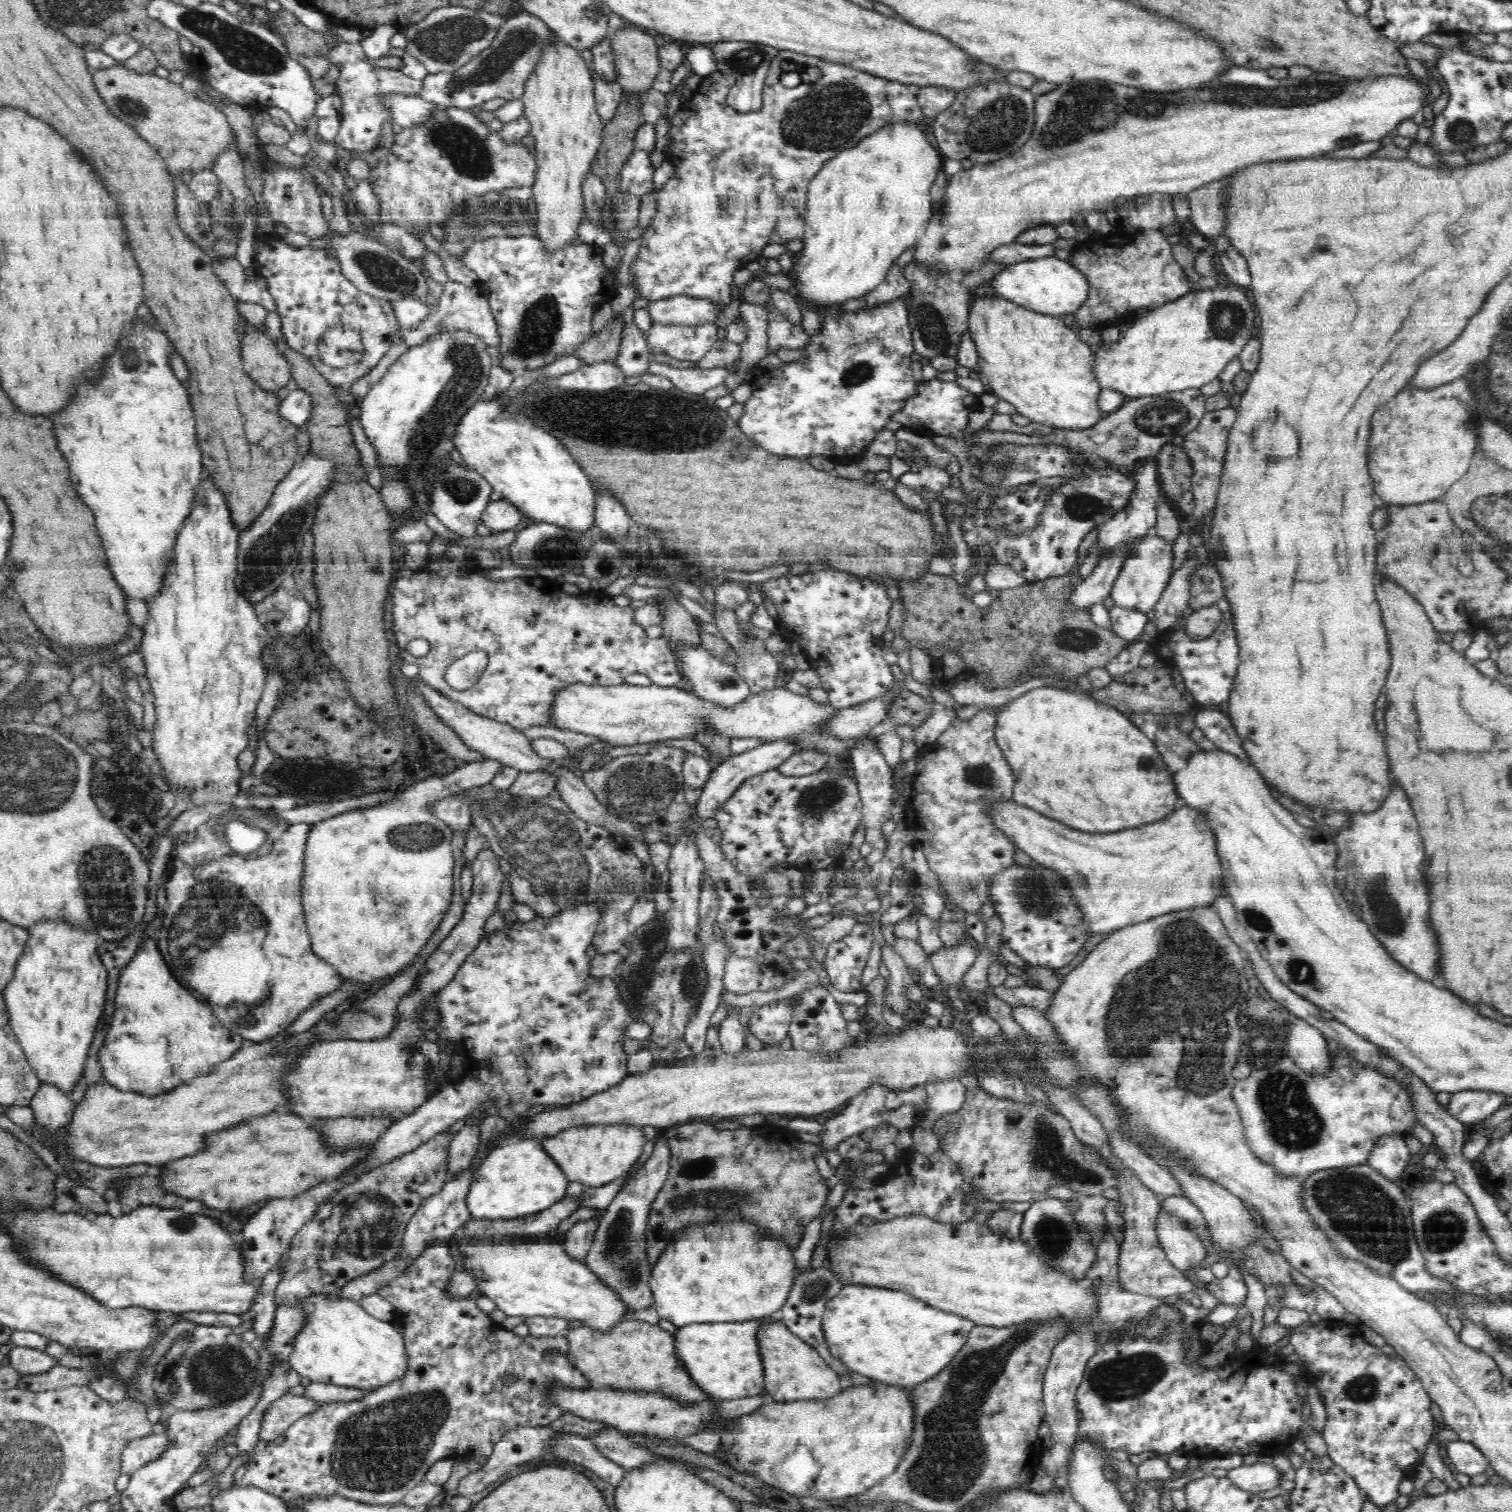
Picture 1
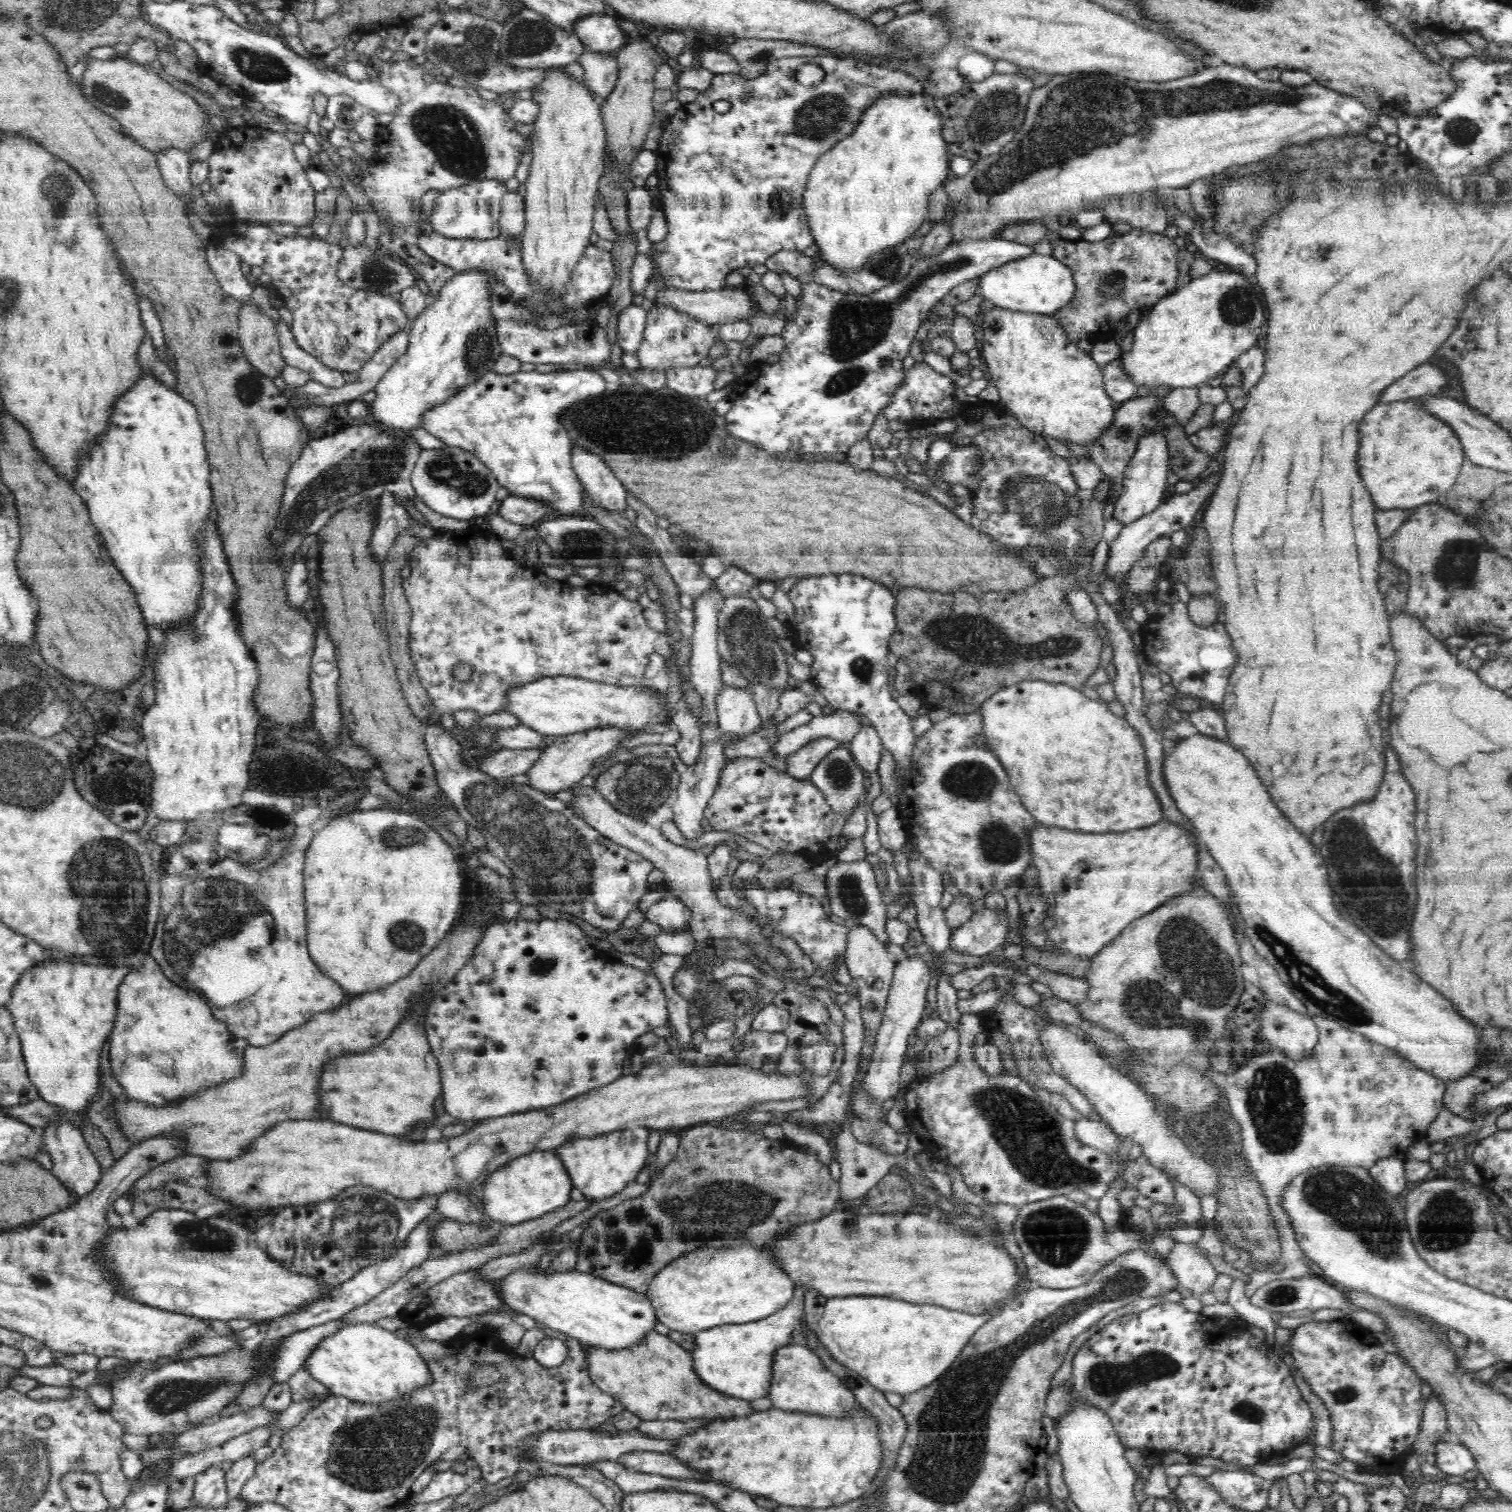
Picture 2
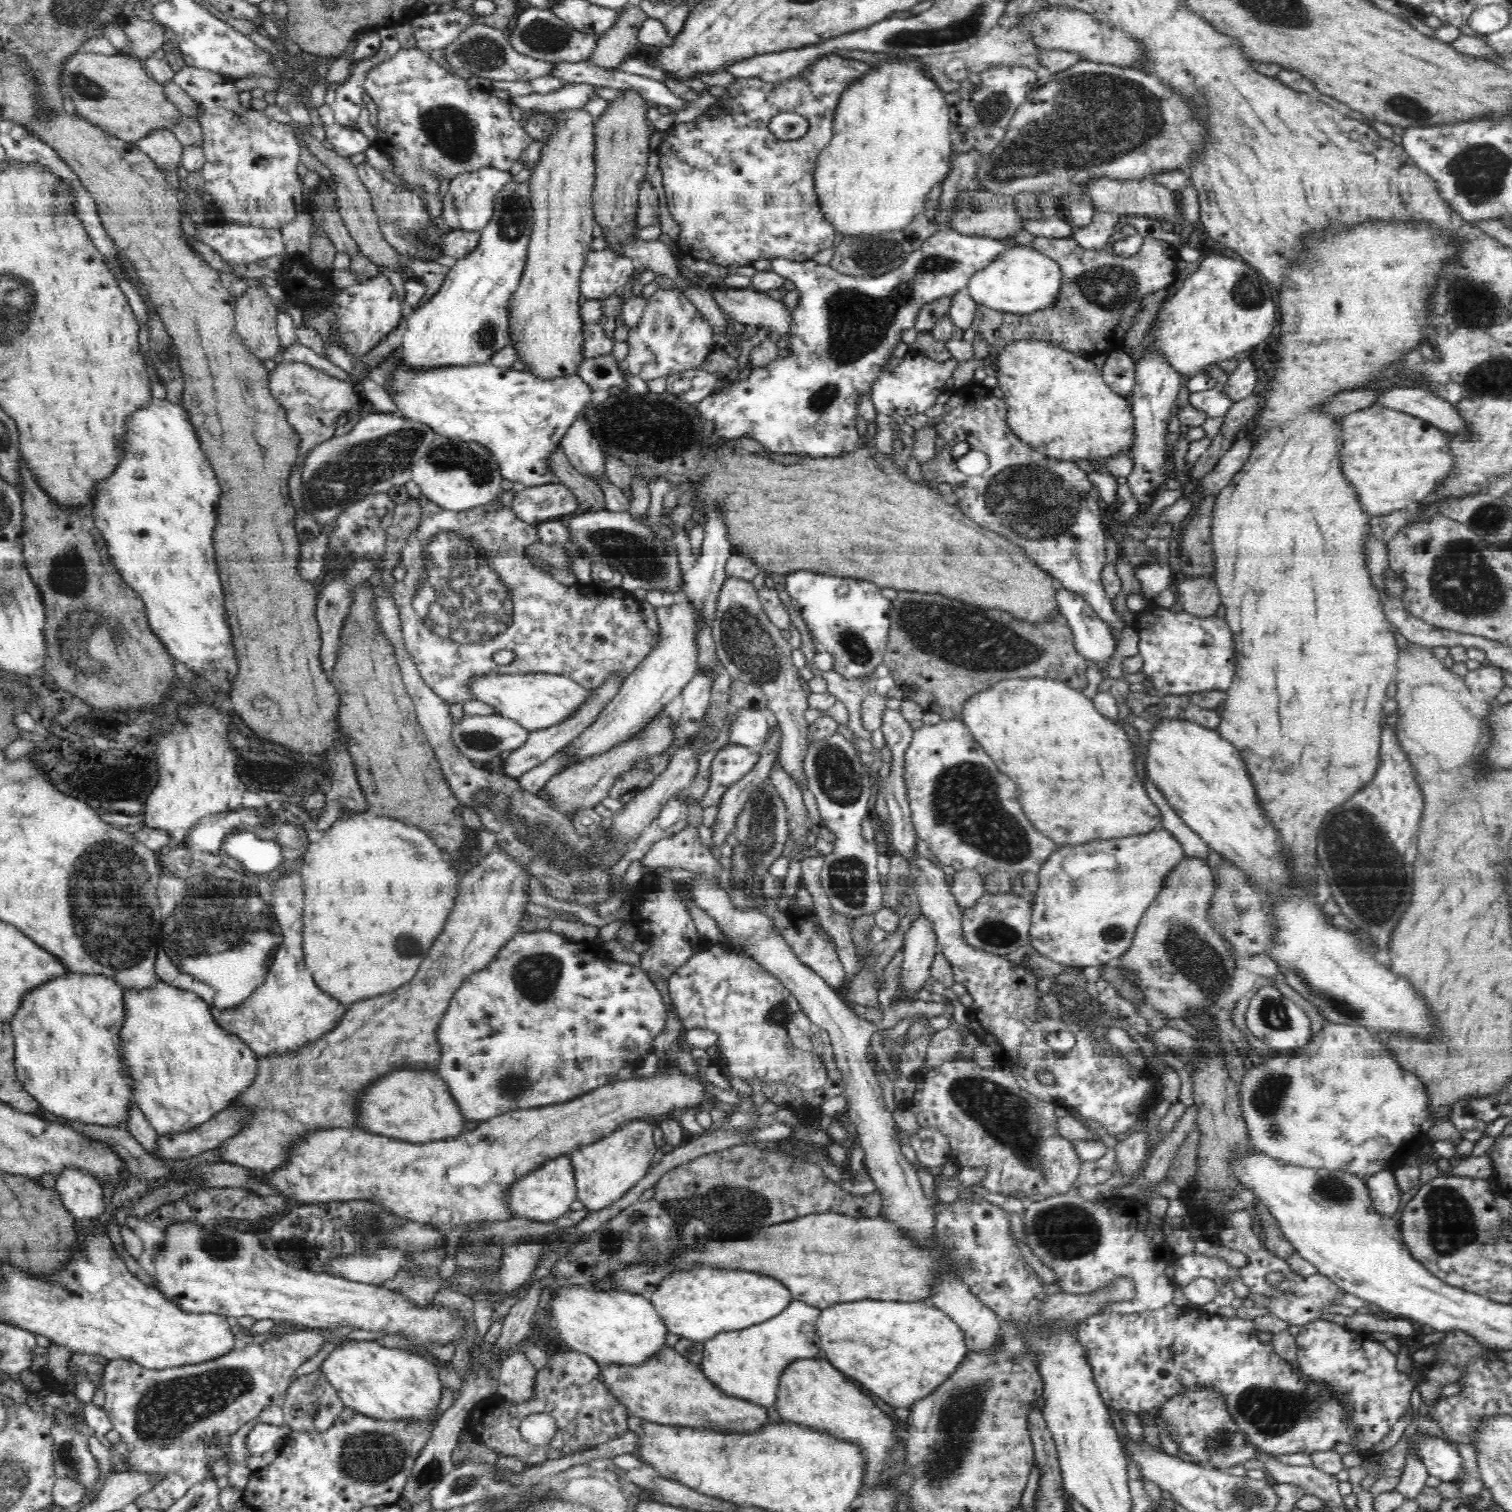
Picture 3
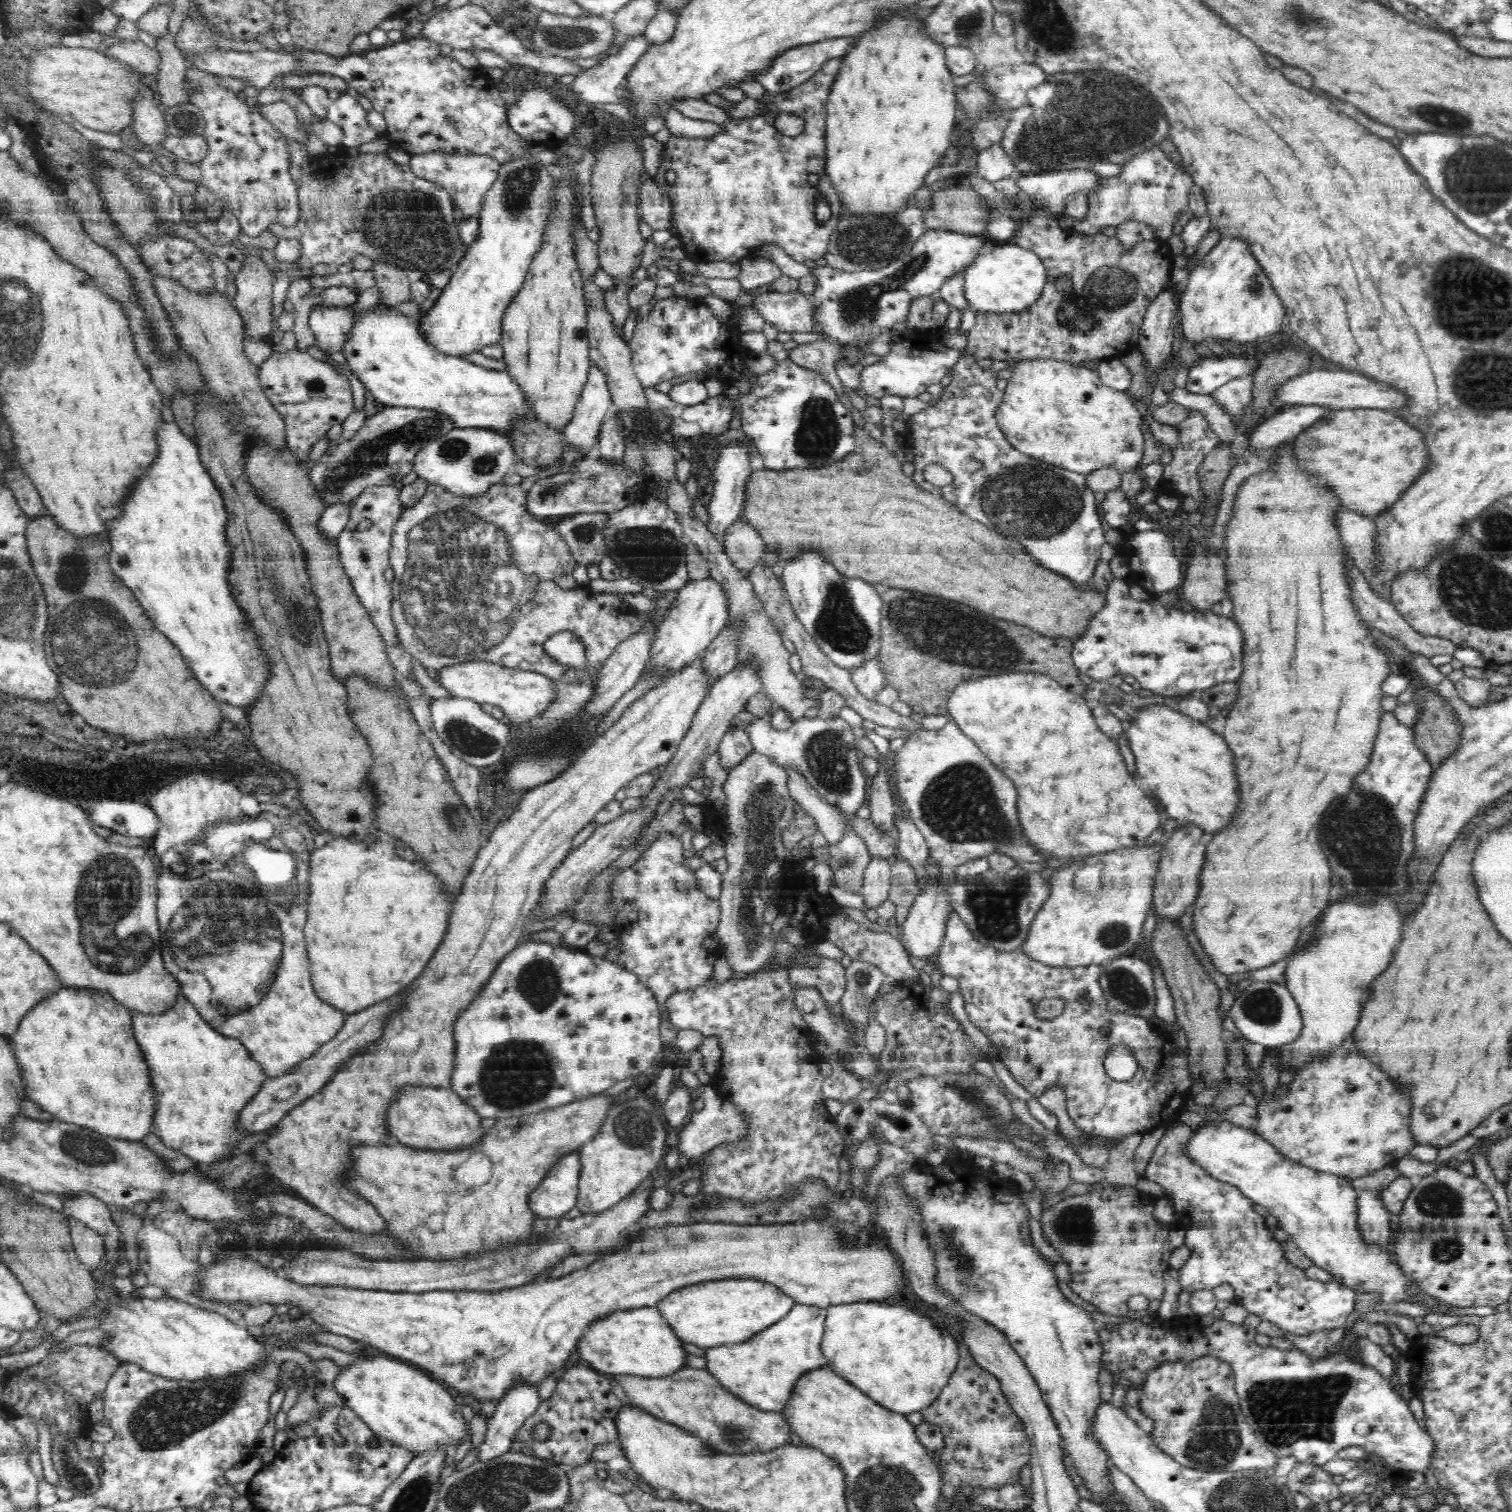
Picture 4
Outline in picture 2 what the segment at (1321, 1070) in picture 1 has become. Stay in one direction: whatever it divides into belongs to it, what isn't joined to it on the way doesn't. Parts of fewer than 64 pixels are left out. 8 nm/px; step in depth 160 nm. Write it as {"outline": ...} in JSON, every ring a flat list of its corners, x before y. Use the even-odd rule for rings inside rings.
{"outline":[[1270,999,1260,1011,1260,1030,1271,1046,1278,1047,1296,1061,1310,1058,1319,1039,1312,1016,1300,1014]]}

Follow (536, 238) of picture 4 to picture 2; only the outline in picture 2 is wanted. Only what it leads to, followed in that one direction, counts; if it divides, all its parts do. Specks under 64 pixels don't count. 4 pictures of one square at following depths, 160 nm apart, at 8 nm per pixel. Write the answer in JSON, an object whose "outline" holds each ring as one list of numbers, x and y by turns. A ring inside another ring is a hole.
{"outline":[[473,270,469,271,457,271,451,279,448,279,443,287,437,292,433,304,428,305,416,318,410,323,410,334,409,334,409,343,406,349,406,352,403,355,400,355,400,358,394,362,392,366,384,373,384,376,380,379,380,382,376,384,376,394,378,394,378,400,372,402,372,414,374,414,374,420,382,424,382,429,384,430,404,430,406,432,412,432,412,428,420,428,420,418,424,420,424,414,432,408,436,408,438,404,444,404,446,400,456,396,458,392,462,392,464,388,467,388,468,385,476,384,476,380,486,376,488,372,492,372,495,367,495,362,503,355,502,347,500,346,500,341,497,337,497,319,492,315,490,311,490,302,489,300,495,298,494,295,490,293,490,284,492,284,492,277,489,274,484,274,482,272,475,272]]}

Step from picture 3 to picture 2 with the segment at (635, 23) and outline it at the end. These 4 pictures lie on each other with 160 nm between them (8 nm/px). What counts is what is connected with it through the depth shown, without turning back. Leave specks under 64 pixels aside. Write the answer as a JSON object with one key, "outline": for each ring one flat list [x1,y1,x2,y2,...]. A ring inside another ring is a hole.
{"outline":[[586,50,577,59,584,70,584,84,597,98,607,100,617,84,616,52,610,56]]}

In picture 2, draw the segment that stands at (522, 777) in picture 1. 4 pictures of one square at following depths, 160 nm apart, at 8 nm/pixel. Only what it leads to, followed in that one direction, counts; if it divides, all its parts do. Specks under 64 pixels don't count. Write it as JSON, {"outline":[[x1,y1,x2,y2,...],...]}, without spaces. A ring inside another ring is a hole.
{"outline":[[614,728,592,729,582,733,574,733,556,737,556,740,543,749,540,758,533,763,532,768,525,773,529,778,529,788,542,793,555,794,566,790,580,782,590,774,590,769,601,759,620,748,620,742,628,738,628,732,619,732]]}

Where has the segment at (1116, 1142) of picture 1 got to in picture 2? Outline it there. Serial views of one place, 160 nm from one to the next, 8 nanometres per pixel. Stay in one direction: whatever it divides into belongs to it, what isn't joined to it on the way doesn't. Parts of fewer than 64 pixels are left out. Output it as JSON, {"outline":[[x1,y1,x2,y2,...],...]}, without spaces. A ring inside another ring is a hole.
{"outline":[[1094,1117,1073,1121,1075,1133,1080,1142,1092,1148,1100,1149,1108,1154,1117,1154,1121,1137,1110,1129,1102,1120]]}

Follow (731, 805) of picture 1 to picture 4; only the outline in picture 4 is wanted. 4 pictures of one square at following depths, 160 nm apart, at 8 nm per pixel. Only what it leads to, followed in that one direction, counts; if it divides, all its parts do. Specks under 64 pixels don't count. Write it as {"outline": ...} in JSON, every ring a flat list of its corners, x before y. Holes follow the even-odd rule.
{"outline":[[737,727,728,730,724,734,716,751,721,756,722,767,728,771,739,762,742,762,746,755,754,750,745,728]]}

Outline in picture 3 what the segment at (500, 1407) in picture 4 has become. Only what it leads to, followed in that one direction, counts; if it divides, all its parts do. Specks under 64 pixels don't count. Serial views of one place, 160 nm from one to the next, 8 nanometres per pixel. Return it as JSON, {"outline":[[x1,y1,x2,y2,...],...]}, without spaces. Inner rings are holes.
{"outline":[[516,1351,508,1355,501,1362,499,1368,499,1385,497,1394,504,1399,511,1400,512,1404,520,1404,532,1398,534,1394,533,1380,536,1369,524,1353]]}

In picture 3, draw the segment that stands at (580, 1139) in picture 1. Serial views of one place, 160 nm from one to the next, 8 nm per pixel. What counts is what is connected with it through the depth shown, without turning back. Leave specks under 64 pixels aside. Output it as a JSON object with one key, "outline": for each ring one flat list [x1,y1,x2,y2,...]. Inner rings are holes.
{"outline":[[646,1121,628,1122,600,1140,580,1146,569,1154,577,1187,577,1200,587,1210,599,1211,616,1202,647,1173,657,1150,652,1138,654,1127,653,1123]]}

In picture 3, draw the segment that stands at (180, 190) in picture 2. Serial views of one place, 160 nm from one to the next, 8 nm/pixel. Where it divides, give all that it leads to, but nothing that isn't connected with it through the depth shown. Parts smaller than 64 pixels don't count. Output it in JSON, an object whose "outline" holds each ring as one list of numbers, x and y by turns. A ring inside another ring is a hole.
{"outline":[[154,130,134,144,148,154,160,170,177,171,181,164,183,144,170,130]]}

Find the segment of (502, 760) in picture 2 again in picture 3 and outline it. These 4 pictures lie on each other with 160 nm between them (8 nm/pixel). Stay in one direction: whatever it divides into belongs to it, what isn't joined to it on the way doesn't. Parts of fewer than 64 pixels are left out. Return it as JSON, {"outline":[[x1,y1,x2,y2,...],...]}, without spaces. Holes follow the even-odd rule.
{"outline":[[608,680,608,682,604,682,602,686,594,690,592,698,590,698,590,700,586,700,581,710,568,721,562,721,558,725,551,726,550,729,529,731,526,742,516,750,510,751,504,756,503,774,506,774,508,777,519,778,522,774,528,772,528,770,532,770,534,766,538,766,538,764,546,762,548,758,552,758,552,755,556,754,556,751,560,750,560,748,566,743,572,742,572,740,576,738,576,736,579,735,585,727,588,727,592,722,596,722,604,706,606,706,606,704,608,704,616,694,618,694,620,686,620,681]]}

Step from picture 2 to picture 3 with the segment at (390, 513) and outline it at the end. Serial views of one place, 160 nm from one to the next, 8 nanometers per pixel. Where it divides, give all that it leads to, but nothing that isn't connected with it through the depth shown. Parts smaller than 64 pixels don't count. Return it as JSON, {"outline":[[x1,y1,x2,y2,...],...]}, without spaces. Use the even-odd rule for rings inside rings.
{"outline":[[358,560,351,570,340,578,330,580,326,587,322,589,317,596,316,616,320,627,320,636,322,639,320,650,320,661,326,674,330,676,333,672,334,665,337,661,337,655,340,648,341,626,345,620,349,604,351,603,351,596,353,595,353,588,363,581,370,579,376,572,376,563,373,560]]}

